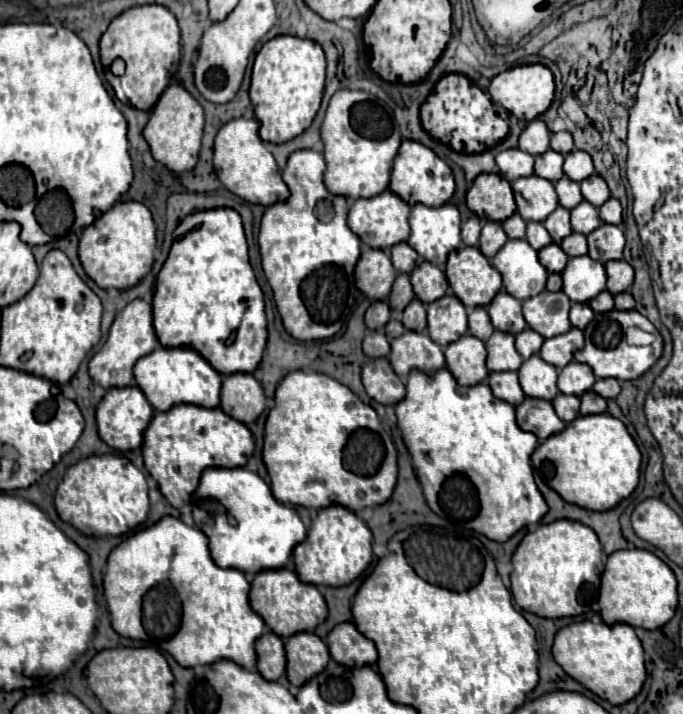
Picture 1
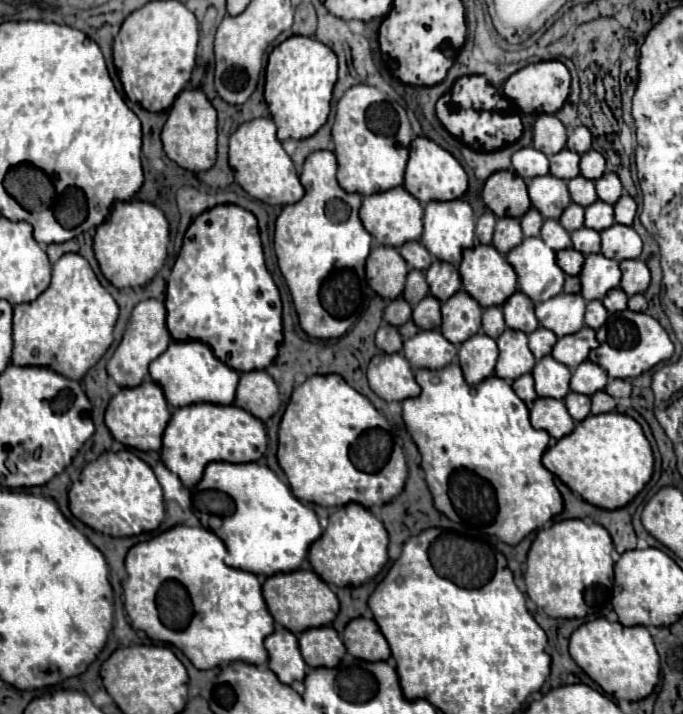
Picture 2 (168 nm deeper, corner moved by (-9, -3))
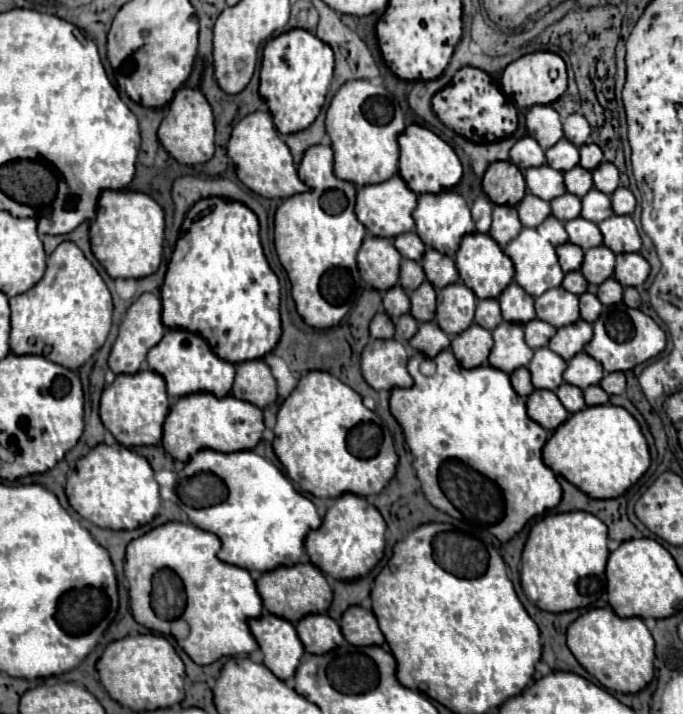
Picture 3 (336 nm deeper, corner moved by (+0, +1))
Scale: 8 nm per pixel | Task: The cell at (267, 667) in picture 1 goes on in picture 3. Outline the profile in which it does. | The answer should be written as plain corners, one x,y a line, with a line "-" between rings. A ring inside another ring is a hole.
261,615
249,619
249,629
265,655
265,667
283,681
293,677
305,653
295,625
277,615

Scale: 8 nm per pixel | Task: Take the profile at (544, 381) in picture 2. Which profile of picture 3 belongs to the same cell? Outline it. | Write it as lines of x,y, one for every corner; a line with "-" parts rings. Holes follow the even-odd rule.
541,347
535,351
533,361
529,363
529,373
535,389
555,391
563,383
563,371
567,363
561,355
553,353
549,347

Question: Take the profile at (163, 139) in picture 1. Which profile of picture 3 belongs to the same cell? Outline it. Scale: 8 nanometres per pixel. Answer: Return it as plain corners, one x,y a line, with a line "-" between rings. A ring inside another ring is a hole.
181,87
173,101
169,103
167,117
159,127
159,141
169,155
173,155
183,165
197,165
205,163
215,153
215,125
213,125
213,111
207,103
205,95
199,89

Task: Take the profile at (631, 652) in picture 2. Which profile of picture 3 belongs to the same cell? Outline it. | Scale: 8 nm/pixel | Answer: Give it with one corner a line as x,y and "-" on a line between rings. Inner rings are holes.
591,609
567,629
567,647
599,683
617,693
637,693
653,679
655,641
639,617
617,617
613,609

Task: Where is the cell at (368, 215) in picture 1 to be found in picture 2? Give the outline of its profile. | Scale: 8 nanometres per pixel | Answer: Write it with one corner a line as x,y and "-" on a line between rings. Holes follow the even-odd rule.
394,187
390,191
364,197
360,219
364,229
376,239
376,243
386,247
402,247
406,241
418,241
422,235
422,207
404,187

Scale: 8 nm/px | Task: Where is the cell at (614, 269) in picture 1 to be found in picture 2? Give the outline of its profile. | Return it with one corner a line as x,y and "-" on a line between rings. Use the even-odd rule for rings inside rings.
640,259
622,261
622,263
620,263
620,269
622,269
620,289
622,289
628,297
646,291
648,283
650,283
650,271
648,271
648,267
646,267

